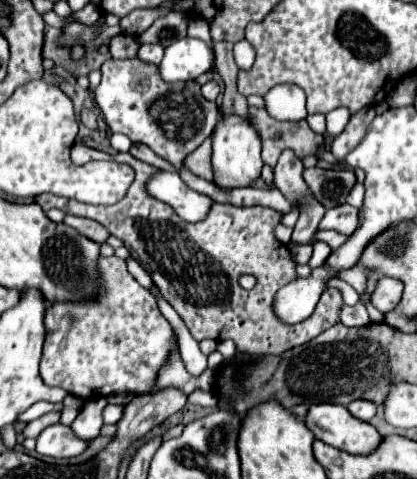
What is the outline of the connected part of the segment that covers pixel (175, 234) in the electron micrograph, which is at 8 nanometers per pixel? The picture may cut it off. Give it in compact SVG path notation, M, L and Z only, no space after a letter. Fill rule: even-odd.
M74 144L72 146L72 162L74 164L86 164L90 160L116 160L116 162L124 162L128 166L134 168L134 182L128 188L128 194L112 204L112 206L94 206L94 204L84 204L84 202L76 202L76 200L68 200L68 198L58 198L58 196L50 196L50 194L38 194L34 196L36 204L42 206L44 212L48 212L50 208L58 208L64 214L74 214L74 216L82 216L82 218L90 218L100 222L112 236L120 238L124 242L124 246L130 250L130 254L144 266L144 270L152 276L152 282L158 286L158 290L162 292L162 296L172 304L172 308L180 314L180 318L184 320L184 324L188 326L190 334L200 342L206 338L212 338L216 342L220 340L234 340L238 352L242 354L256 354L256 356L266 356L266 354L282 354L294 346L302 346L306 342L310 342L312 338L316 338L318 334L322 334L324 330L332 328L338 322L338 314L342 308L342 294L336 288L328 288L314 314L310 318L306 318L304 322L296 324L296 326L286 326L280 324L280 320L274 316L272 312L272 300L276 296L276 292L286 286L288 282L292 282L292 278L296 278L296 262L292 260L288 248L276 240L274 236L274 226L280 222L280 212L266 208L266 206L232 206L232 204L212 204L208 216L200 222L184 222L174 210L172 206L164 204L164 202L156 202L154 198L148 198L148 194L144 194L144 180L148 180L148 174L152 174L152 166L144 164L140 160L136 160L132 154L128 152L120 152L116 156L110 156L106 152L94 150L86 144ZM240 274L252 274L256 278L256 286L252 290L244 290L238 284L238 276Z

